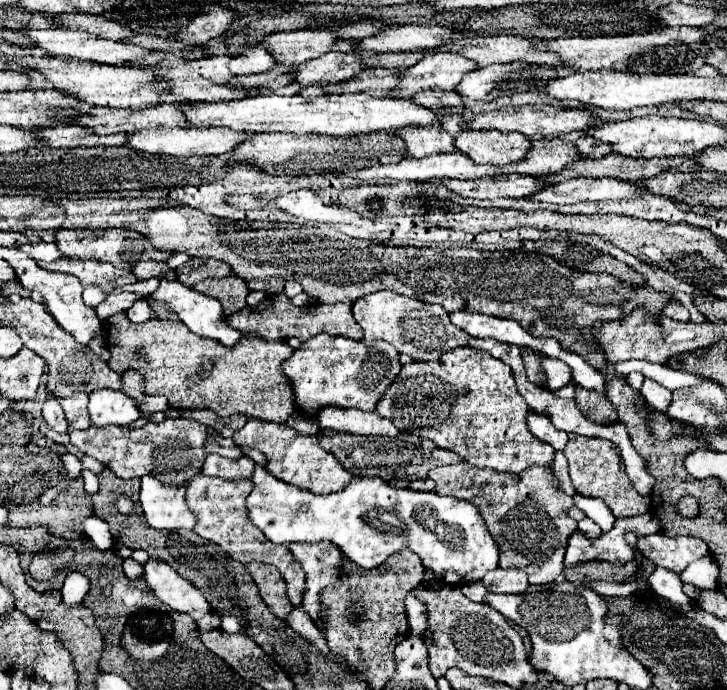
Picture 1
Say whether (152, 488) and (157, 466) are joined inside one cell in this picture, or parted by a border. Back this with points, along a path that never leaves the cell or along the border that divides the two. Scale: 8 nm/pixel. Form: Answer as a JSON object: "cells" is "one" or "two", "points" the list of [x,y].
{"cells":"two","points":[[140,478],[145,475],[153,475],[153,477],[159,478],[162,482],[168,484],[188,482]]}

